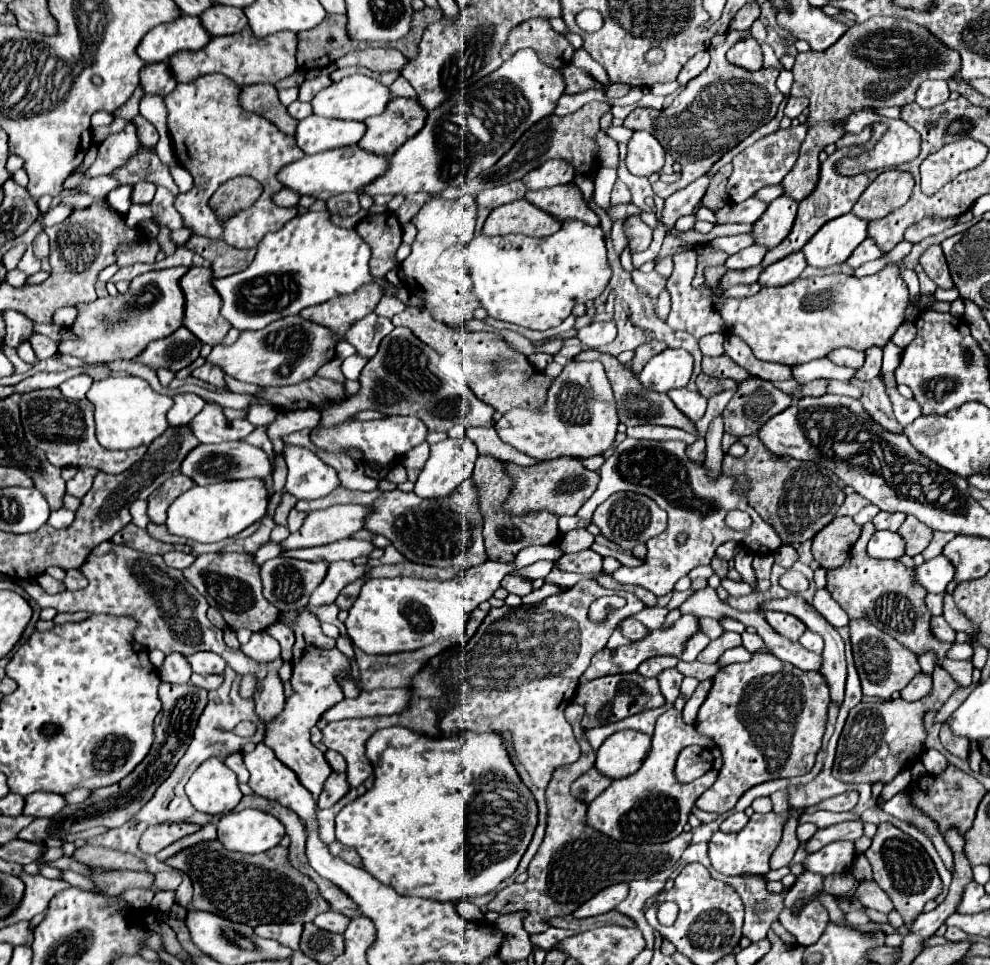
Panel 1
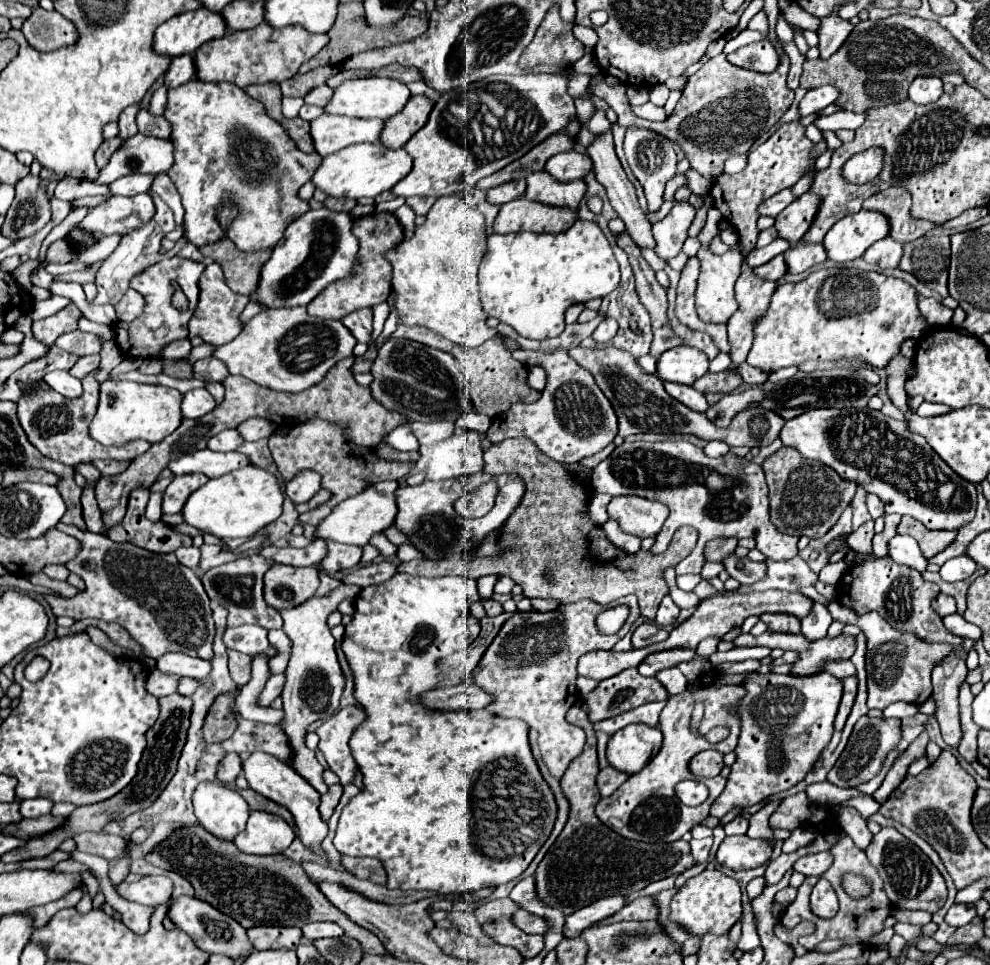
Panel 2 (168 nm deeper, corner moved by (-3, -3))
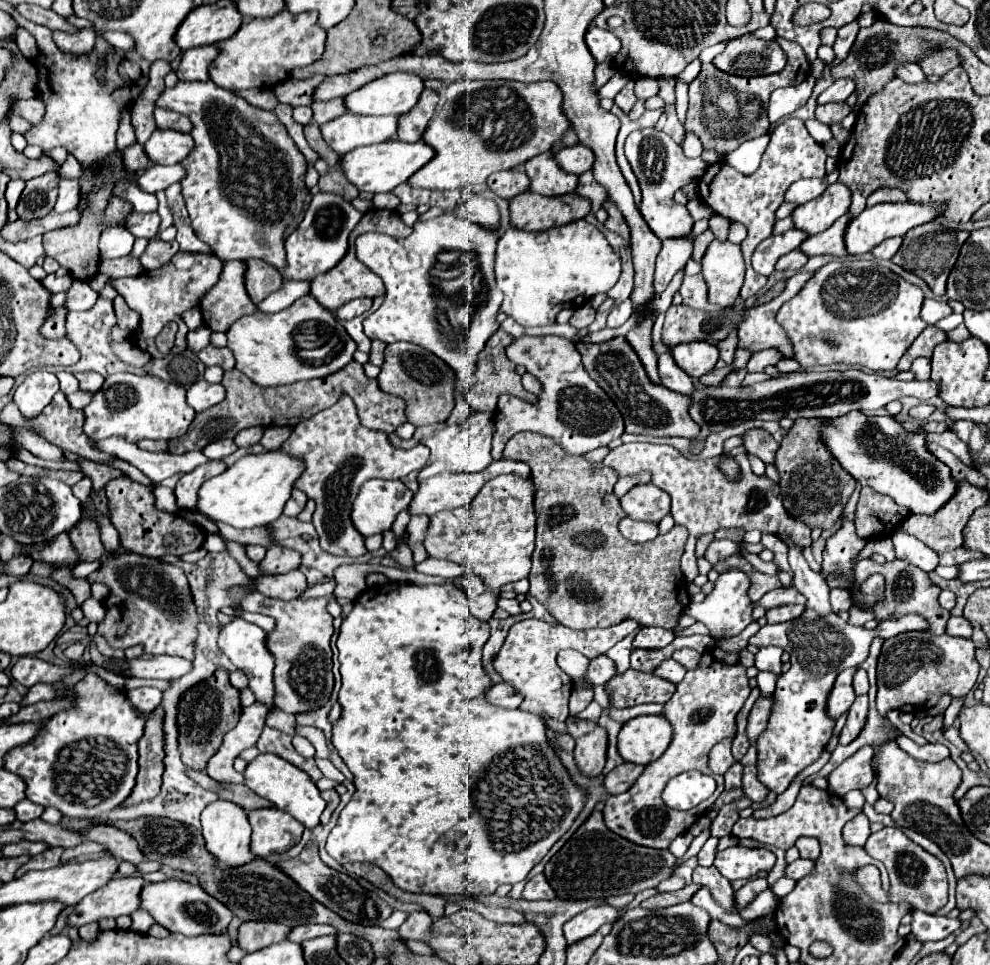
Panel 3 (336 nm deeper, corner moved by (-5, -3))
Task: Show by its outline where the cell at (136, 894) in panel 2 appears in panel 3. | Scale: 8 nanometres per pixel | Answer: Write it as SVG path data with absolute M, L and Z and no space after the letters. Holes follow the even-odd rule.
M114 877L102 889L86 895L66 919L66 927L82 927L100 919L116 919L130 915L138 909L138 889L142 889L142 877Z

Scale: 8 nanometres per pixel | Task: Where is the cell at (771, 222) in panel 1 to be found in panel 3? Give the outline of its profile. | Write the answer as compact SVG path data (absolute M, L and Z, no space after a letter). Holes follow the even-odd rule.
M834 183L822 197L798 205L792 213L794 227L814 235L828 229L838 217L848 213L852 201L852 191L844 183Z

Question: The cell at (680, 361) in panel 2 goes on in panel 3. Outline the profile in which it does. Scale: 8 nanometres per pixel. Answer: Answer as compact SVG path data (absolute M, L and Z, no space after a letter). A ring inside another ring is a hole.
M690 341L690 343L676 345L672 349L672 355L678 367L684 369L690 377L702 377L704 373L714 369L720 351L710 341Z

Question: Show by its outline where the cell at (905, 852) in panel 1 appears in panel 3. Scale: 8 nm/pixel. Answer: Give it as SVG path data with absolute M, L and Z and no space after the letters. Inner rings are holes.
M884 827L878 833L872 833L864 845L866 853L878 861L884 863L888 875L890 875L890 891L888 899L898 903L906 901L914 909L926 911L926 913L936 913L942 909L948 901L948 881L946 881L946 871L940 859L924 851L920 845L910 841L902 829L898 827Z

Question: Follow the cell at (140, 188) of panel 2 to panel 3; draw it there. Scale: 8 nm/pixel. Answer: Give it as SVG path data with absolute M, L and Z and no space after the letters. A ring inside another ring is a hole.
M156 165L152 169L146 169L146 173L138 179L138 185L146 193L156 193L162 189L168 189L174 183L180 183L186 177L186 169L182 165Z

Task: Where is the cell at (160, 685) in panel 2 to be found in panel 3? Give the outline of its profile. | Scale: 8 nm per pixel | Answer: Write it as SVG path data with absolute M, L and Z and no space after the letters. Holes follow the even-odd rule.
M140 687L140 689L132 689L126 693L126 697L130 699L132 707L142 715L148 717L162 699L162 691L160 689L152 689L152 687Z

